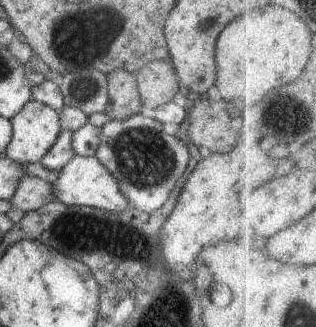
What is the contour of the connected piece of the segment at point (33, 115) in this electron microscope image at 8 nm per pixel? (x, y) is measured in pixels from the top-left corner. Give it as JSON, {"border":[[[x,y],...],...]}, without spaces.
{"border":[[[31,100],[11,119],[13,133],[4,155],[14,162],[38,162],[56,142],[61,131],[57,110]]]}

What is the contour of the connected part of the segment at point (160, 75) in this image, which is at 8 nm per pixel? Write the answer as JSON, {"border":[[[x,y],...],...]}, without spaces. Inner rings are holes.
{"border":[[[156,59],[144,64],[135,74],[141,104],[156,108],[172,101],[179,92],[179,78],[168,59]]]}

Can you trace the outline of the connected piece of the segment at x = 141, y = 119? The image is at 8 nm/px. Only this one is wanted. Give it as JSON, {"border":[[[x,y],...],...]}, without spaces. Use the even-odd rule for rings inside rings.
{"border":[[[140,112],[127,119],[112,120],[101,127],[101,145],[95,157],[113,174],[130,206],[149,213],[168,198],[190,162],[187,144],[165,133],[162,123]]]}

